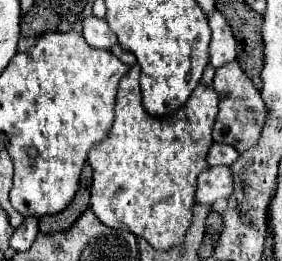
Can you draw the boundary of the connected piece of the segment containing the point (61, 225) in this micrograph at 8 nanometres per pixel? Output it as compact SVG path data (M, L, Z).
M86 163L84 171L82 171L82 179L80 179L80 189L78 189L74 201L64 211L60 211L56 215L40 217L38 219L40 221L40 233L50 235L50 233L60 233L60 231L66 231L68 227L72 227L72 223L88 209L88 203L90 203L90 183L92 183L92 169Z

